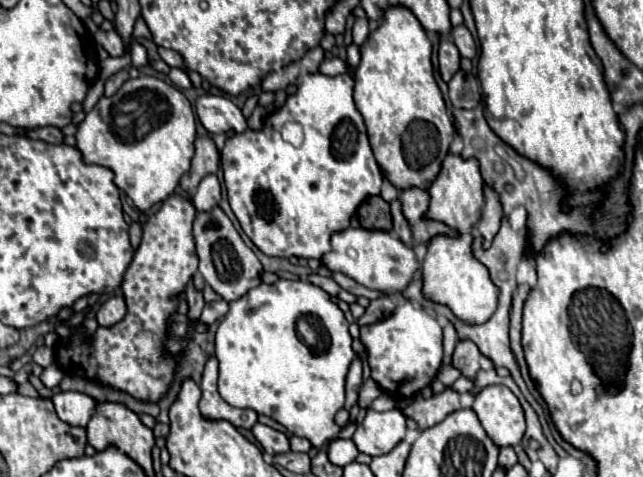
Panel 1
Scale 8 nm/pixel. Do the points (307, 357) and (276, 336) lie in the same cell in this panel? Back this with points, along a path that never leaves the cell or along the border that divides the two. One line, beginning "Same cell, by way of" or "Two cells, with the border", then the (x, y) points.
Same cell, by way of (291, 349)

